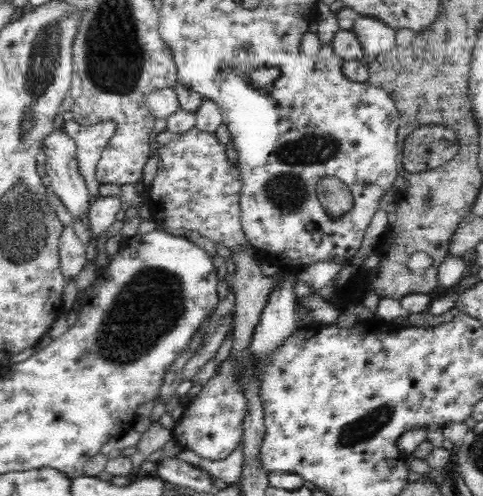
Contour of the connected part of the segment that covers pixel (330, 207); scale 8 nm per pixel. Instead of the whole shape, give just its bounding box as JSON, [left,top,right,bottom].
[316,177,353,218]

